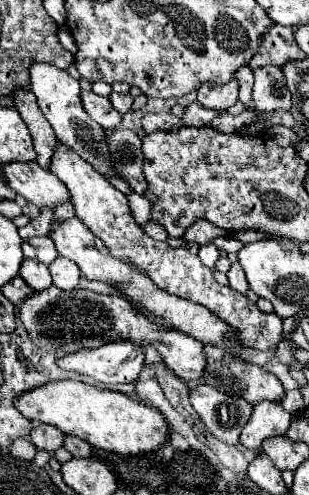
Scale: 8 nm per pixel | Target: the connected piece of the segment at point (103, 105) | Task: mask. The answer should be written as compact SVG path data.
M81 91L81 103L87 115L103 129L113 129L115 125L121 123L121 115L111 107L107 97L95 95L93 91Z

